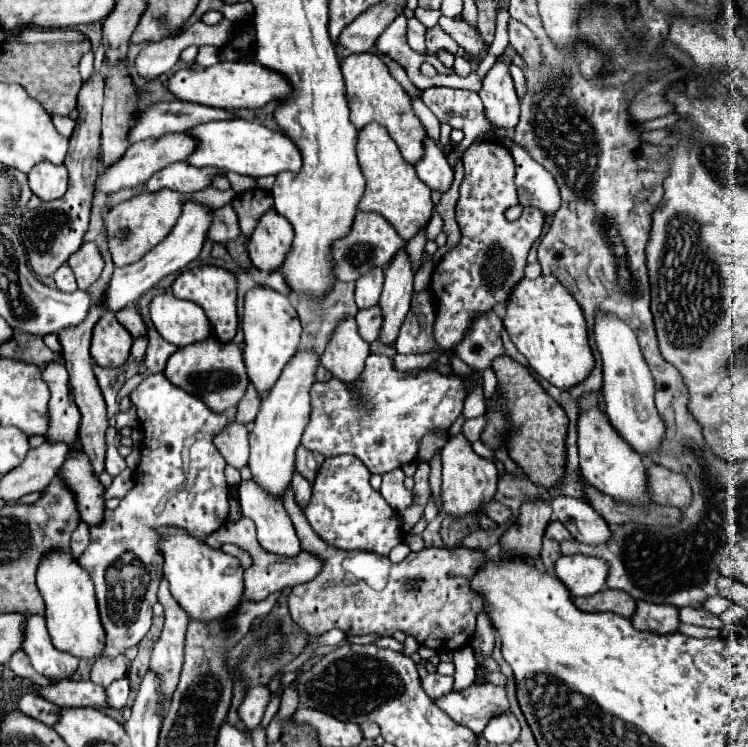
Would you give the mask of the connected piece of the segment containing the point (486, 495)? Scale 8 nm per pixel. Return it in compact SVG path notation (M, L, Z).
M459 433L455 437L449 437L449 441L445 443L443 451L441 451L441 457L443 457L443 485L441 485L441 515L451 515L453 519L463 519L465 515L471 515L471 513L477 513L483 509L483 505L487 501L493 501L493 495L497 491L497 469L491 461L479 457L473 449L471 449L471 443Z

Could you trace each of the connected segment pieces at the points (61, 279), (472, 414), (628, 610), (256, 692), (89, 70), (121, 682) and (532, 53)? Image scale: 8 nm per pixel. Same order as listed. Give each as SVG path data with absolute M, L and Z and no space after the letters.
M65 263L65 265L61 265L61 267L55 271L53 279L55 279L55 283L57 283L57 289L59 289L59 291L67 291L67 293L77 291L75 275L73 275L73 271L71 271L71 267L69 267L67 263Z
M475 387L467 399L465 399L465 407L463 407L463 417L465 419L475 419L475 417L481 417L485 413L487 405L483 401L483 387Z
M603 589L595 595L575 597L573 603L581 611L591 611L591 613L593 611L613 611L627 619L635 611L635 599L631 595L625 595L625 591L615 591L615 589Z
M263 685L249 689L245 693L245 699L241 701L241 707L237 707L237 713L247 731L253 731L259 725L269 701L271 701L271 691Z
M87 52L79 63L79 72L83 80L88 79L94 71L94 53Z
M127 675L113 681L105 691L107 691L107 697L109 697L109 707L123 711L125 705L127 705L127 699L129 699L129 679L127 679Z
M515 19L509 21L509 45L525 59L527 67L541 65L541 51L537 51L535 35L523 23L519 23Z

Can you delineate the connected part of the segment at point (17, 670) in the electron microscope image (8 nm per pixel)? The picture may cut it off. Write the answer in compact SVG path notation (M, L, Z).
M19 649L17 653L13 653L13 657L11 657L11 661L9 661L9 667L11 667L11 671L13 671L17 677L21 677L23 681L29 681L29 683L35 683L35 685L45 685L45 683L47 683L47 679L41 677L41 675L31 667L27 653L21 651L21 649Z

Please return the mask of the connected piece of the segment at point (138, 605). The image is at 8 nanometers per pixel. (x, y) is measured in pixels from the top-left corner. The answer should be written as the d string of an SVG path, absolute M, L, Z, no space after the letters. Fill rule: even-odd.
M163 373L147 377L131 393L131 401L137 407L137 419L145 435L141 445L141 463L135 469L135 487L121 499L117 509L105 509L101 523L89 525L91 543L85 553L77 559L77 563L85 567L85 571L95 583L101 623L107 633L107 647L103 651L105 657L117 657L127 647L137 645L151 627L153 605L157 603L157 589L163 579L161 551L157 551L157 529L181 527L189 535L205 543L207 535L221 529L229 519L229 487L223 475L225 459L213 443L213 439L231 423L229 415L209 411L209 407L205 407L201 399L169 383Z

